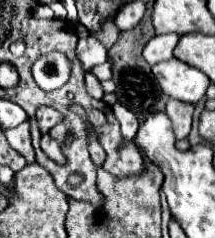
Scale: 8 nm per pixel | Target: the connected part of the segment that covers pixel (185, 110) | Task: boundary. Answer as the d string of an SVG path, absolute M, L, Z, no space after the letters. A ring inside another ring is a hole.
M175 99L167 101L165 107L167 117L173 121L173 133L177 139L185 139L191 131L191 121L193 121L193 105L181 103Z

